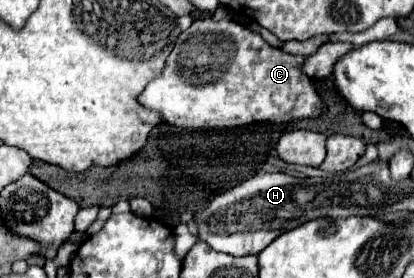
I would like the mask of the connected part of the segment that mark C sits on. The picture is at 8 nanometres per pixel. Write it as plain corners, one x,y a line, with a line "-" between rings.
200,18
180,34
162,76
152,80
138,100
150,110
158,110
164,122
182,128
236,128
252,122
290,124
302,118
318,118
322,114
322,98
314,82
300,72
300,64
304,64
304,56
272,48
258,32
238,22

